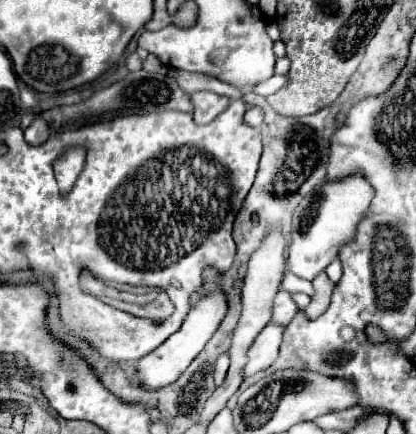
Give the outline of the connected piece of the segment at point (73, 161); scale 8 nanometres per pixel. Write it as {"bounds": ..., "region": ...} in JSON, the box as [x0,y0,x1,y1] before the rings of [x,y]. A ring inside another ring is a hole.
{"bounds":[54,146,86,194],"region":[[[82,146],[70,148],[66,154],[62,154],[54,164],[54,176],[58,180],[58,186],[62,194],[72,190],[78,174],[84,170],[86,164],[86,150]]]}

